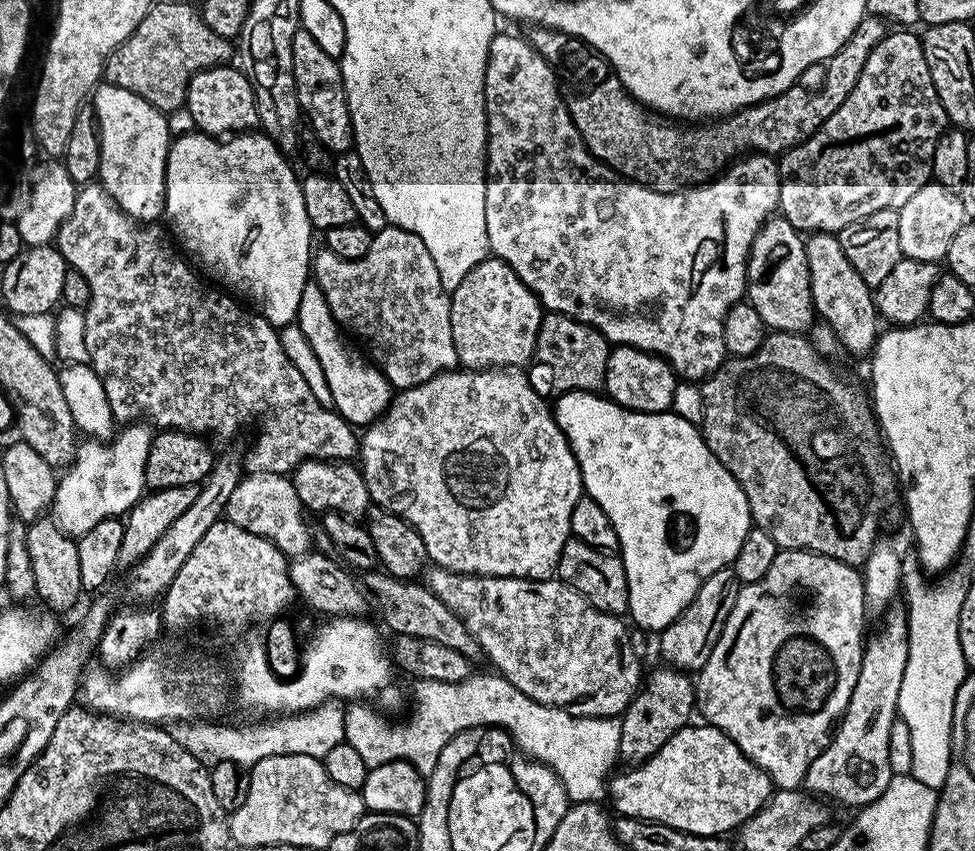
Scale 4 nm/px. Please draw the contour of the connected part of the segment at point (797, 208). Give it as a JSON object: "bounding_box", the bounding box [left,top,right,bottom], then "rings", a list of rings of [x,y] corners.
{"bounding_box":[779,30,946,234],"rings":[[[892,30],[882,42],[870,50],[850,98],[822,122],[822,126],[804,144],[794,146],[779,157],[780,206],[779,215],[785,216],[801,234],[831,232],[839,234],[850,222],[866,218],[878,210],[899,210],[932,180],[934,146],[946,130],[944,107],[934,90],[930,66],[926,62],[924,41],[912,30]]]}

